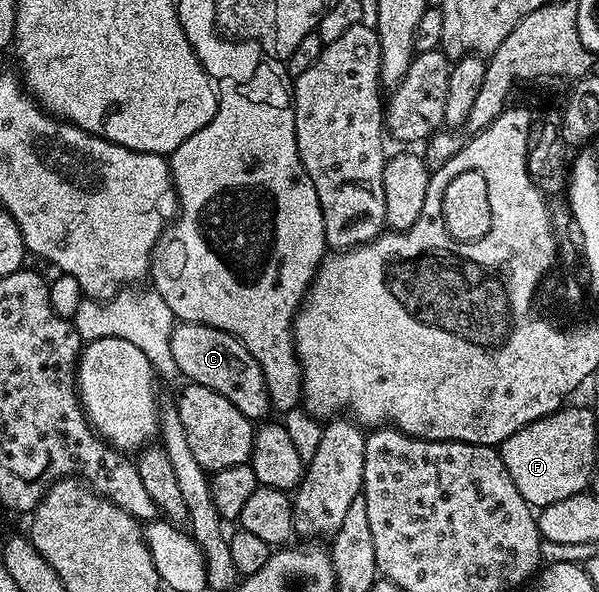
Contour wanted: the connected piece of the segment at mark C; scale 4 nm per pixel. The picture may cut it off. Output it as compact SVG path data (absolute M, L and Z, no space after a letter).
M179 321L169 339L169 347L173 347L173 359L177 362L180 374L184 378L188 377L186 379L188 382L201 387L209 387L213 391L217 391L217 395L225 395L225 399L229 399L229 403L233 403L233 407L237 407L237 411L241 411L241 415L248 417L252 423L262 422L266 418L263 416L266 415L267 409L272 408L272 403L271 396L267 394L267 384L261 367L257 363L257 359L253 359L251 352L232 333L225 332L218 325Z

